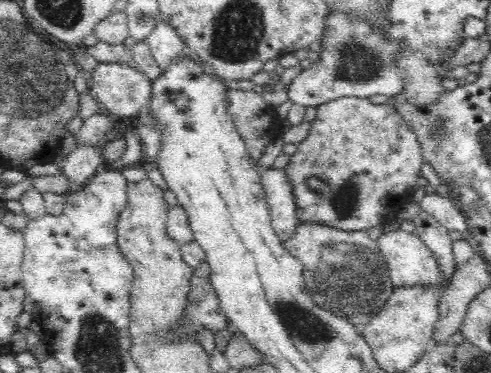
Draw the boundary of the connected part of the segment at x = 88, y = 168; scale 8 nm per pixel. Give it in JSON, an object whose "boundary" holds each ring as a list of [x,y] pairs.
{"boundary":[[[80,145],[64,162],[63,173],[72,185],[72,191],[84,190],[101,170],[104,162],[101,158],[100,145]]]}

